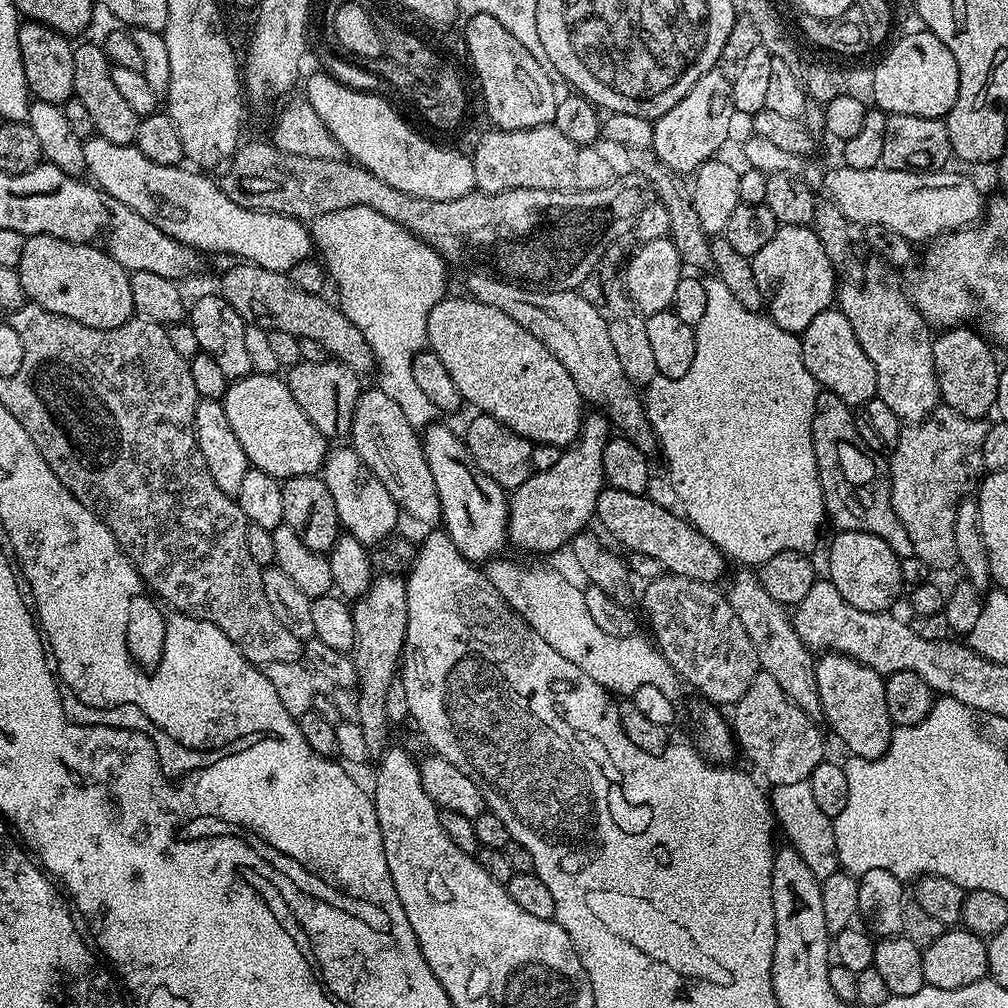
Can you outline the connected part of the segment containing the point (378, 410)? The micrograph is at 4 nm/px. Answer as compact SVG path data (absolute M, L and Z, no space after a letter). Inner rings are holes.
M379 386L361 391L352 410L351 447L370 466L370 470L390 490L397 508L405 517L413 516L420 524L437 523L440 520L438 490L434 490L434 476L426 462L422 436L406 422L402 406L394 398L386 398Z

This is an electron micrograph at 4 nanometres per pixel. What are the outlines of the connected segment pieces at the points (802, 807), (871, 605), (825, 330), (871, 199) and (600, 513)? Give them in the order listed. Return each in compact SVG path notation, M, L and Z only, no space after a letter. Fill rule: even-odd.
M807 780L802 782L782 783L775 785L769 793L769 804L772 807L773 819L784 830L791 847L794 847L806 861L806 866L822 882L831 874L839 871L837 843L835 841L833 817L823 813L818 806L817 796Z
M837 531L835 535L832 545L828 548L827 579L831 580L832 585L838 590L838 594L842 594L842 598L846 598L846 602L850 602L850 606L858 606L858 610L867 612L888 612L891 604L899 598L900 588L902 589L901 557L896 556L894 550L890 550L890 546L886 546L886 542L882 542L882 538L878 538L874 534Z
M835 307L826 309L818 314L818 318L814 318L814 322L810 322L810 326L806 326L799 342L806 370L810 370L823 391L838 394L838 398L842 398L849 406L859 406L877 399L874 362L866 358L866 350L862 350L854 334L854 326L850 326L846 314Z
M883 166L870 170L839 167L830 169L824 176L827 199L856 226L887 226L907 240L932 242L945 234L975 225L986 212L986 199L979 186L960 172L907 172Z
M605 487L598 498L595 519L621 544L621 549L628 548L629 553L646 554L650 558L658 558L661 569L665 573L682 578L694 578L698 582L715 585L716 580L723 581L726 557L710 538L689 524L683 516L670 514L670 510L662 510L650 502L648 495L626 494L626 490Z

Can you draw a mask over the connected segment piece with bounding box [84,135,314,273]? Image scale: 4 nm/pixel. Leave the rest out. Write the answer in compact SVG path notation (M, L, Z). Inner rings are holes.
M97 135L87 137L84 165L96 187L110 194L110 198L118 198L134 214L142 214L146 222L154 222L162 234L170 234L170 238L196 249L197 253L229 252L236 256L232 258L283 273L313 255L312 234L305 221L238 206L203 171L188 166L158 166L158 162L150 162L135 146L106 142L106 138Z

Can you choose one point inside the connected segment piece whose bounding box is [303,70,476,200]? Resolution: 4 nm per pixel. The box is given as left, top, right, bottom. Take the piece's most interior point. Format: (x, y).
(392, 151)

